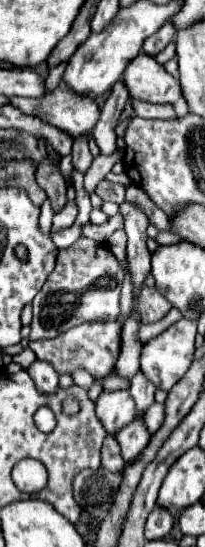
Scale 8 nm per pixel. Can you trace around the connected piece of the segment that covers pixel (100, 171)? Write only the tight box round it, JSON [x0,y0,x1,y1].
[84,148,124,194]

